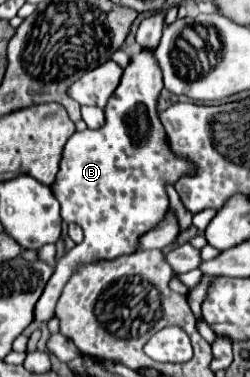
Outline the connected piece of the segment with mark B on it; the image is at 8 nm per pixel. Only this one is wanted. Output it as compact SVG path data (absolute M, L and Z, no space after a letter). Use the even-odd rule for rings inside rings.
M140 51L138 55L132 57L132 63L124 69L122 81L114 95L110 97L104 113L106 113L106 123L104 127L92 131L76 131L68 143L64 145L62 159L60 159L60 171L56 175L56 181L52 183L52 193L58 199L62 207L62 219L64 223L76 223L84 231L84 241L76 245L72 251L68 251L62 259L58 259L56 271L50 277L38 307L36 307L36 321L50 321L54 317L54 307L58 301L58 295L66 281L74 275L74 271L82 265L104 261L104 259L116 259L122 255L130 255L138 251L138 239L158 227L158 223L164 221L168 213L168 193L166 187L174 185L182 175L194 175L196 167L188 159L176 155L164 135L164 127L158 119L158 95L162 91L162 73L160 67L150 51Z

